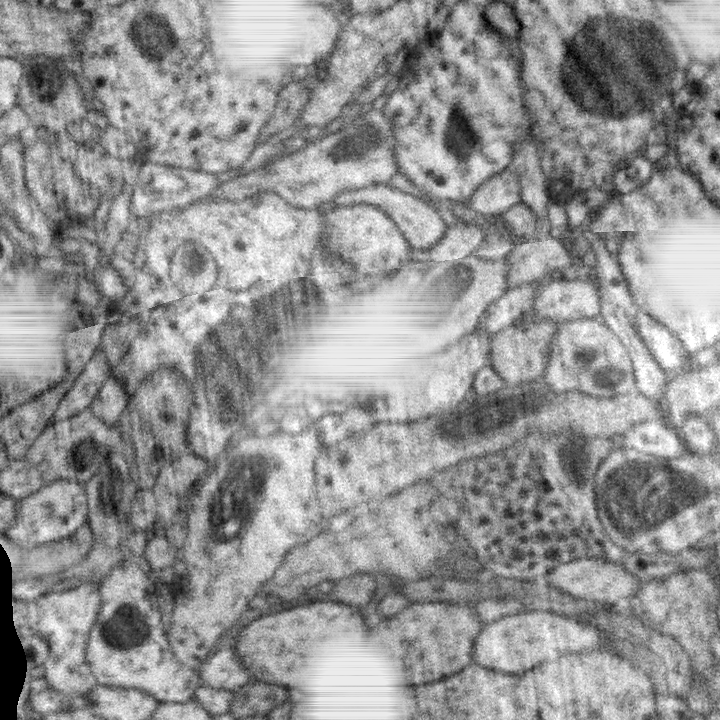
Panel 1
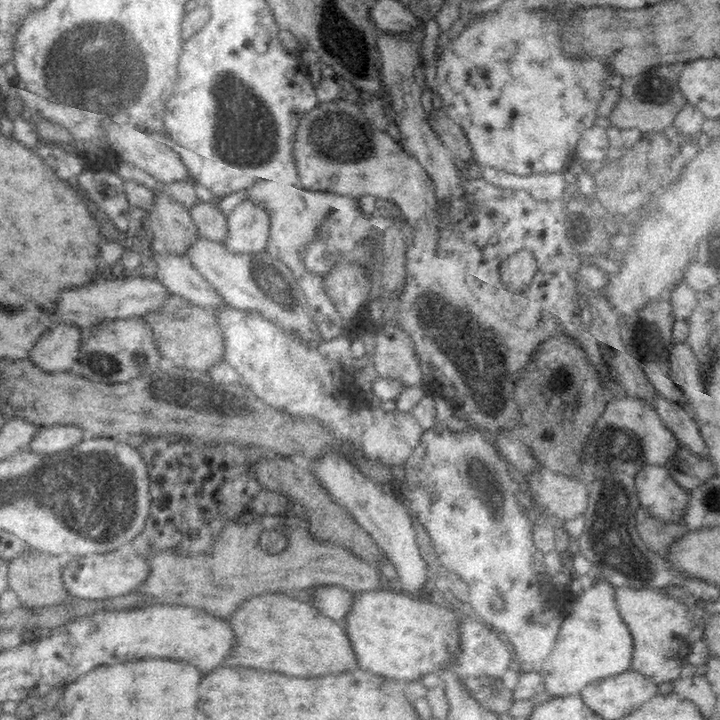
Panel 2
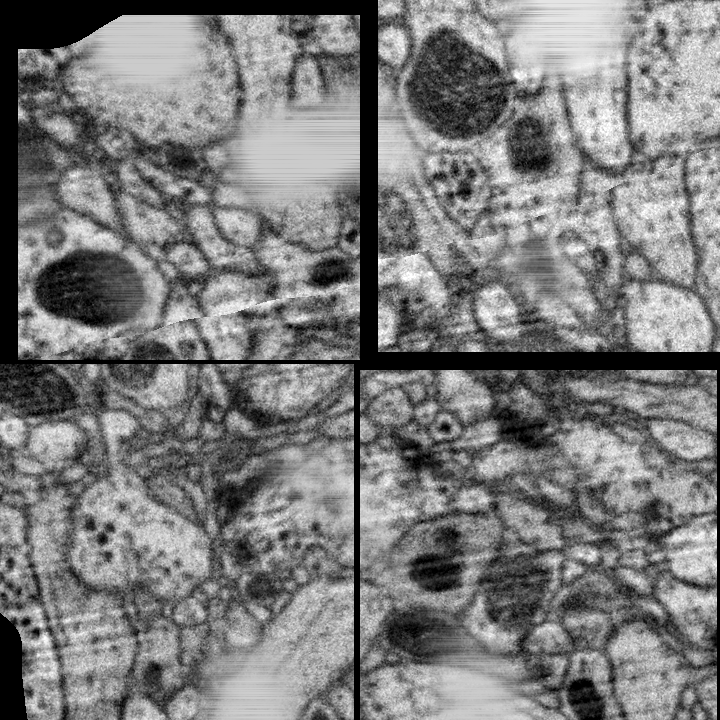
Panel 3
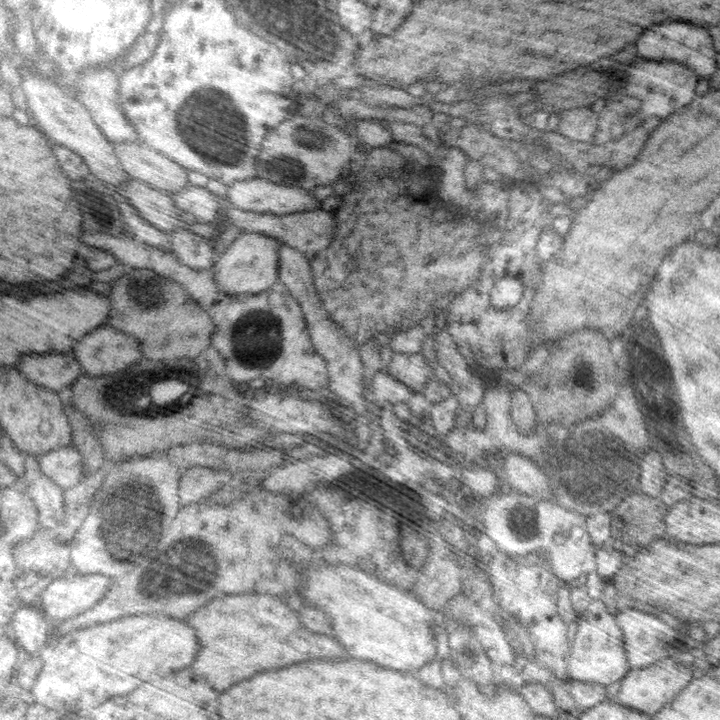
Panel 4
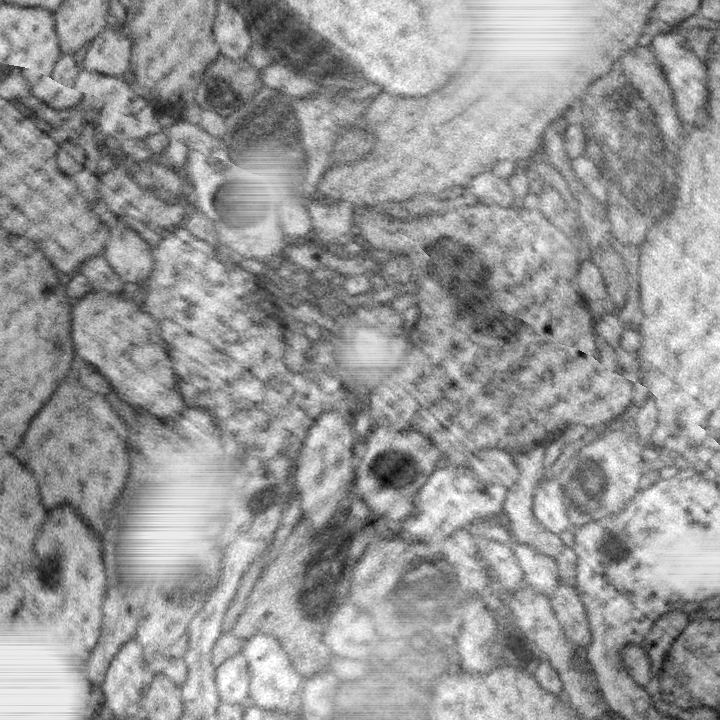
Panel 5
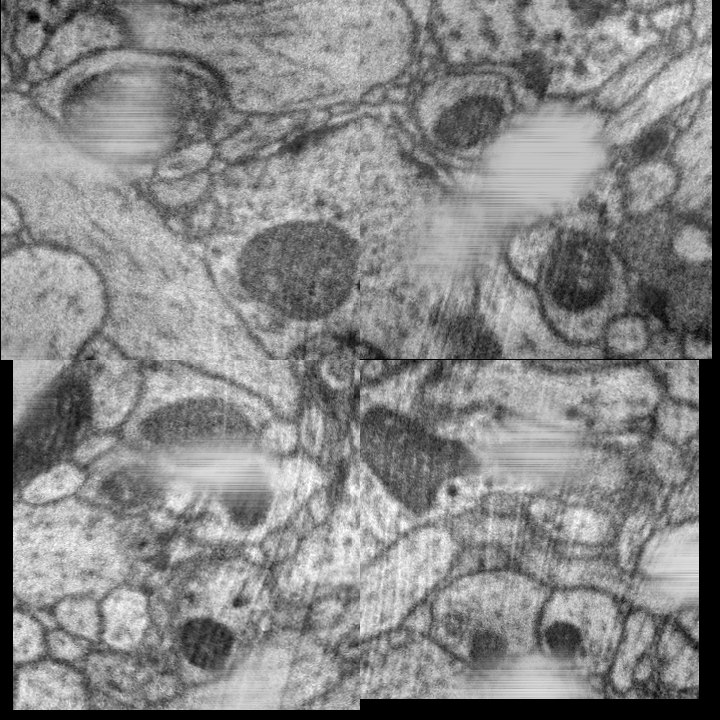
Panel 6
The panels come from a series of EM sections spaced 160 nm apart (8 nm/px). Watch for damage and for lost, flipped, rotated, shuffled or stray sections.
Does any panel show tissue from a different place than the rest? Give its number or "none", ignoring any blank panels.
none

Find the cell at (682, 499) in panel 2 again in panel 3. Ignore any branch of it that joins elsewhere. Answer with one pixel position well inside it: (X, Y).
(549, 636)

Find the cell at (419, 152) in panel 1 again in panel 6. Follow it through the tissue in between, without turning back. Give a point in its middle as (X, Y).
(495, 8)

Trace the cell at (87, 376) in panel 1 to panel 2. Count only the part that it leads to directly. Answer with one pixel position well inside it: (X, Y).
(679, 422)

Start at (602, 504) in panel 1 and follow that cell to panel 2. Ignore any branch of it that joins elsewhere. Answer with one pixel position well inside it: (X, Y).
(93, 499)

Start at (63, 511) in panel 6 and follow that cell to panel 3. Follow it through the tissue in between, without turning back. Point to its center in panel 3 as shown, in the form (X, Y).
(648, 678)

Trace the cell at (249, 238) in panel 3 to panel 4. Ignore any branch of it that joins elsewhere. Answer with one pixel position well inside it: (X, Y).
(193, 251)

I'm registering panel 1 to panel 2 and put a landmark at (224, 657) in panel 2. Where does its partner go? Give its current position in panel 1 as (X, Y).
(502, 660)

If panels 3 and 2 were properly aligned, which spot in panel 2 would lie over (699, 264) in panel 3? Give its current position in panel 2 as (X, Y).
(321, 669)

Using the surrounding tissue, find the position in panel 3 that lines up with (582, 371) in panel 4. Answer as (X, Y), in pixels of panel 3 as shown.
(423, 571)

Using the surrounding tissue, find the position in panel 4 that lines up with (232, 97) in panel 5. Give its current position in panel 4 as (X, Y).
(617, 505)

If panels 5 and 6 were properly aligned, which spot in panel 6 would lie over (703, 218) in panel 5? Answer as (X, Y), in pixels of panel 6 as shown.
(199, 53)

